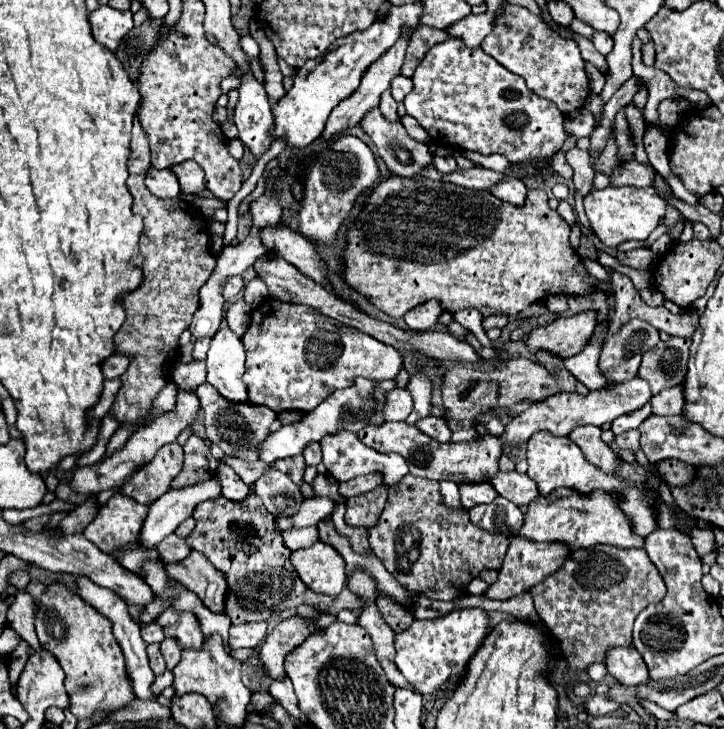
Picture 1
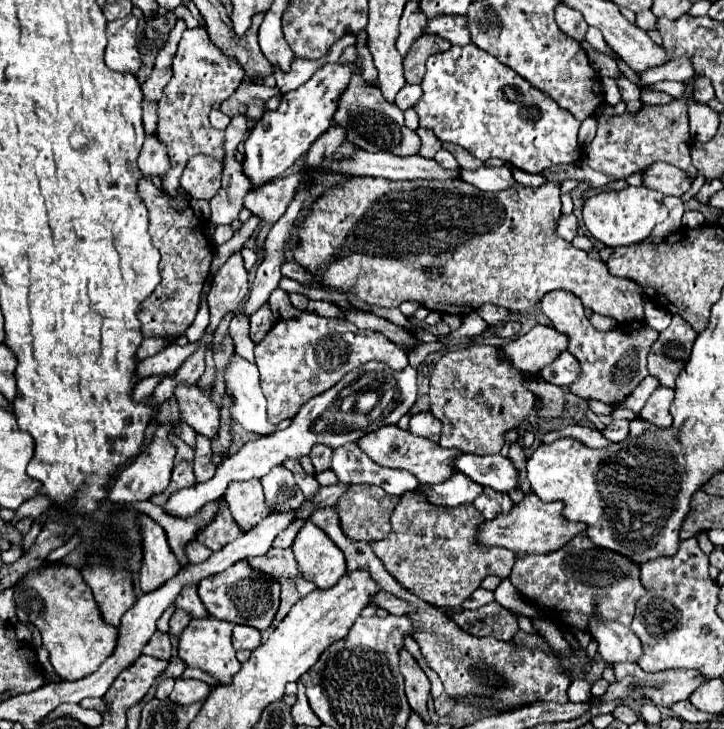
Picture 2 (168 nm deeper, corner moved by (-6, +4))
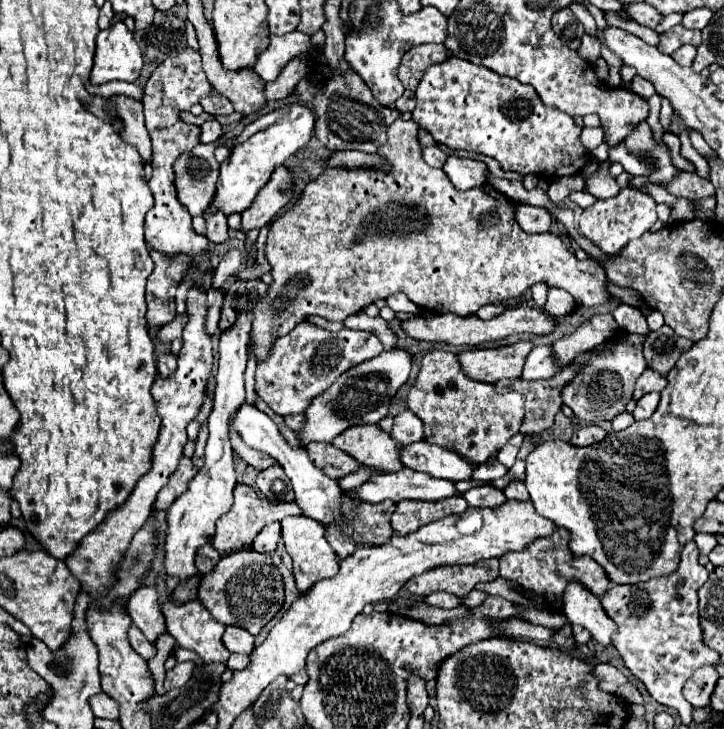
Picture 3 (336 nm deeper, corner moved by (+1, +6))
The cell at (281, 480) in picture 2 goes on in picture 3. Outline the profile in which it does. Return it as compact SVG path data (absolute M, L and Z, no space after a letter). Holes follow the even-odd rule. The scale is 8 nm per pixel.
M280 466L262 470L256 478L256 486L258 486L258 492L270 502L292 502L294 500L292 484L288 482L288 476L284 474L284 470L280 470Z

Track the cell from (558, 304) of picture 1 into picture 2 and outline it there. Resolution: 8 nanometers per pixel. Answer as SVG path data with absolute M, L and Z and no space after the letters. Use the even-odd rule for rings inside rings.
M555 290L543 296L541 310L553 322L555 328L569 336L571 344L567 350L571 350L571 354L579 360L583 368L583 376L579 376L579 380L575 380L575 384L569 386L571 392L575 392L577 396L585 400L595 398L605 404L613 404L617 400L623 400L623 396L631 394L633 388L649 374L647 354L653 342L657 340L659 332L653 330L647 322L641 320L631 324L619 324L609 332L595 330L583 312L581 300L567 290Z

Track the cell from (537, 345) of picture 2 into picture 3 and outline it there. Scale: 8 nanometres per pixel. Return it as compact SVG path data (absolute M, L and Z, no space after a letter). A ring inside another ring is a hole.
M518 342L502 348L476 348L458 356L462 372L476 382L494 384L502 378L518 378L524 358L532 350L530 342Z

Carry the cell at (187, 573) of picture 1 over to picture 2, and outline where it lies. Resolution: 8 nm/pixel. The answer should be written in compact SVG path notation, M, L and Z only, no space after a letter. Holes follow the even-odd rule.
M245 560L235 562L231 568L219 572L215 576L203 578L199 582L197 592L199 592L199 598L205 604L207 612L213 618L227 620L233 624L247 624L261 632L265 632L269 628L269 624L273 622L273 616L279 608L279 582L267 580L267 576L259 576L259 572L249 568L249 564Z

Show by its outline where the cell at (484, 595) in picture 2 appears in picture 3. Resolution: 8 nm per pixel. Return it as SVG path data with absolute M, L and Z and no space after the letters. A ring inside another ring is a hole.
M434 592L434 594L424 596L422 602L428 606L438 606L438 608L456 608L460 604L460 598L446 592Z

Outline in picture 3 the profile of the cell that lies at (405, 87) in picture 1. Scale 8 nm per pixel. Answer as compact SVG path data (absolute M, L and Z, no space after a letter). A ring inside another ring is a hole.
M406 90L398 100L396 100L396 110L400 112L412 112L416 108L416 96L412 90Z

